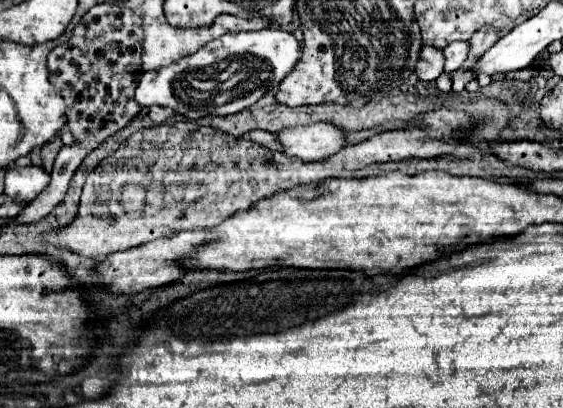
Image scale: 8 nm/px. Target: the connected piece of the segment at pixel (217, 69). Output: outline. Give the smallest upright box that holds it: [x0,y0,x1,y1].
[135,29,301,119]

